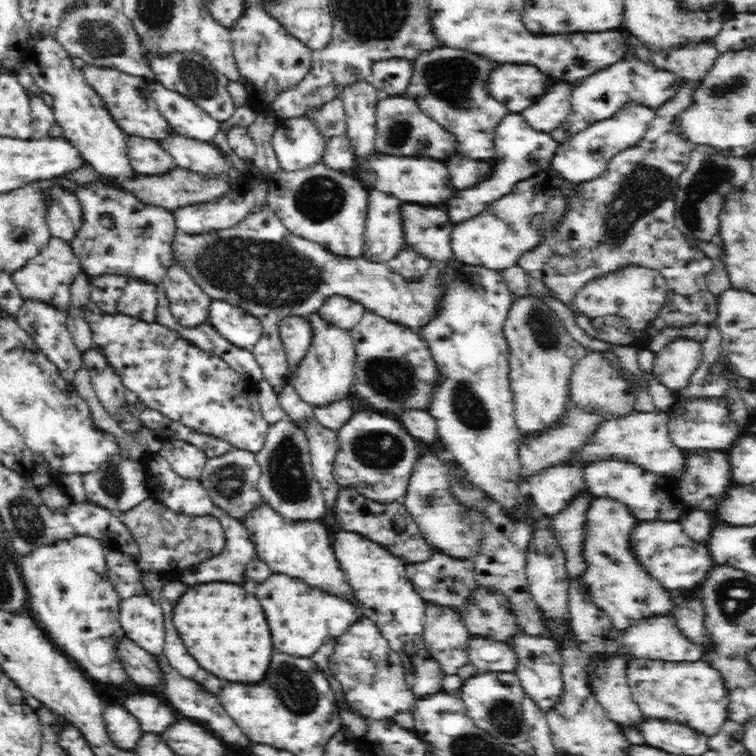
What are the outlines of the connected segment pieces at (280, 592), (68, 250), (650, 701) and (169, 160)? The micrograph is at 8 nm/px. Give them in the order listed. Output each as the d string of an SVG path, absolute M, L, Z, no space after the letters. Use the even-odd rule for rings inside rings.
M284 573L268 575L262 584L258 584L256 594L266 610L274 634L274 648L292 656L314 654L328 640L337 640L363 615L362 607L354 598L310 585L300 577Z
M54 236L50 238L42 251L28 261L26 266L15 270L11 276L23 298L40 299L49 302L60 310L68 309L71 302L72 284L75 284L78 276L81 276L80 274L85 273L69 242Z
M634 660L627 667L627 677L630 680L630 688L634 690L634 700L638 702L640 710L646 718L656 720L668 720L678 722L688 728L696 728L696 732L706 734L710 738L720 732L724 722L730 718L730 694L726 688L726 682L722 678L722 672L712 668L708 662L650 662L650 660Z
M130 137L129 145L134 169L144 176L164 176L178 167L174 157L159 141Z

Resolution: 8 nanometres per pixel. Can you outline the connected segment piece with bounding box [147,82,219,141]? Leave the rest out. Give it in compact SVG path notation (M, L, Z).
M162 83L147 84L156 106L170 121L176 134L202 141L213 140L219 121L210 116L197 102L178 91L166 88Z

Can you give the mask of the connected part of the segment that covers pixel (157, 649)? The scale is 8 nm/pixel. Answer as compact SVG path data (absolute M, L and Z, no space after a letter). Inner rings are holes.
M137 594L121 600L119 611L126 638L160 656L166 644L166 628L162 605L158 599L151 595Z

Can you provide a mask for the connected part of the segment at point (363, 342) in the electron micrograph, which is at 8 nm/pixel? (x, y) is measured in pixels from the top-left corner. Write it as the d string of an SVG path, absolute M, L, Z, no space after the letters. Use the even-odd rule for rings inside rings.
M363 307L362 318L349 330L356 345L353 385L362 400L378 412L397 416L406 410L428 411L442 382L442 369L419 329L382 318Z

